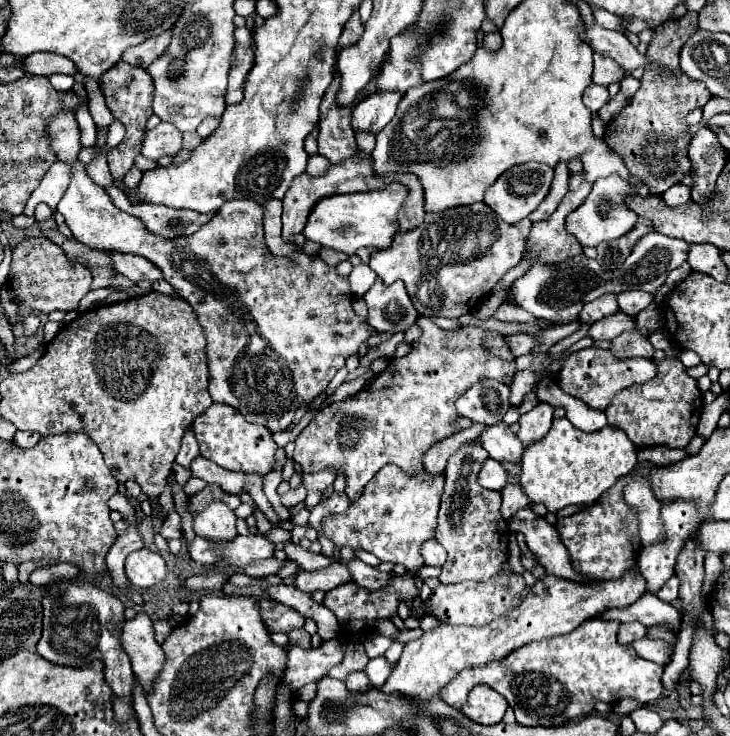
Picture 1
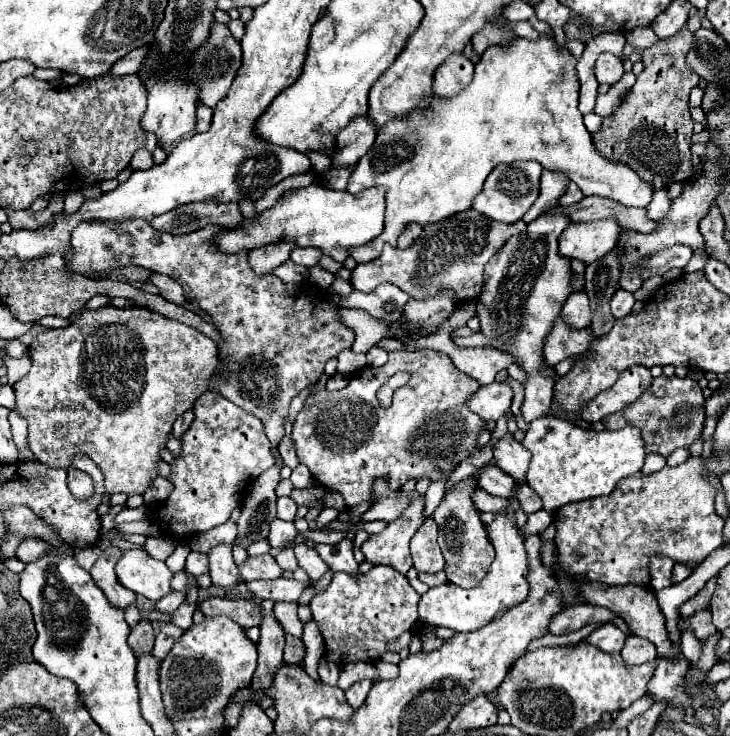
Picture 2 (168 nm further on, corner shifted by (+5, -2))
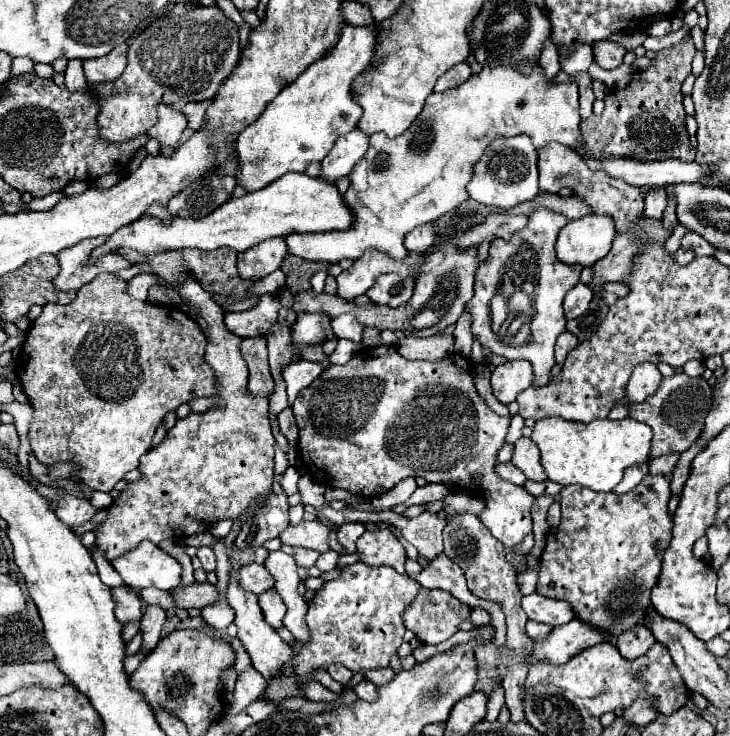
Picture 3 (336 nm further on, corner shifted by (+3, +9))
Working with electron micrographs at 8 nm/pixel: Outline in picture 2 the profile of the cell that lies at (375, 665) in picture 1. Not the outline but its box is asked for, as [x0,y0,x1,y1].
[375,662,399,678]

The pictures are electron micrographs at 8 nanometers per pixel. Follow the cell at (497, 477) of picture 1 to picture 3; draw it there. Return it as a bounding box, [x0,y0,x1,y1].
[495,463,527,485]

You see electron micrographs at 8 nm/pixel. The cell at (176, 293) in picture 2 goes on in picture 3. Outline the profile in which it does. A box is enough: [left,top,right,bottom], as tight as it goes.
[95,277,275,561]

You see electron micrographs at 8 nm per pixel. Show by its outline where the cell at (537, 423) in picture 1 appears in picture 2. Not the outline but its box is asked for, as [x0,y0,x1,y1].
[477,214,573,422]

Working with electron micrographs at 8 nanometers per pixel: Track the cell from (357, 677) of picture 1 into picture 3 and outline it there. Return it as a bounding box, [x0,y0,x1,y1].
[353,681,377,701]

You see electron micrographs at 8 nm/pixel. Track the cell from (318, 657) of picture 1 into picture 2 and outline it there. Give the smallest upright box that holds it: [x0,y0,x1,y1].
[319,660,339,686]

